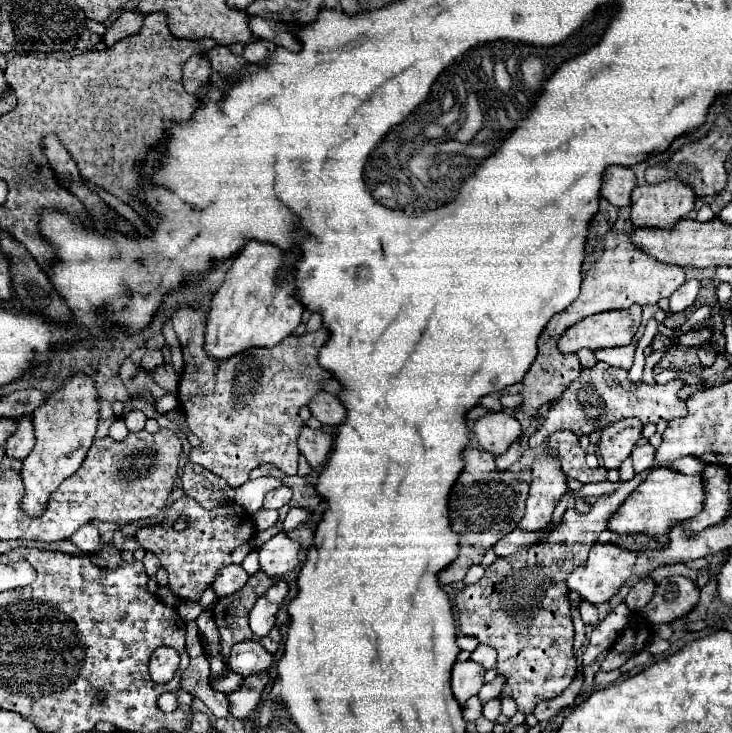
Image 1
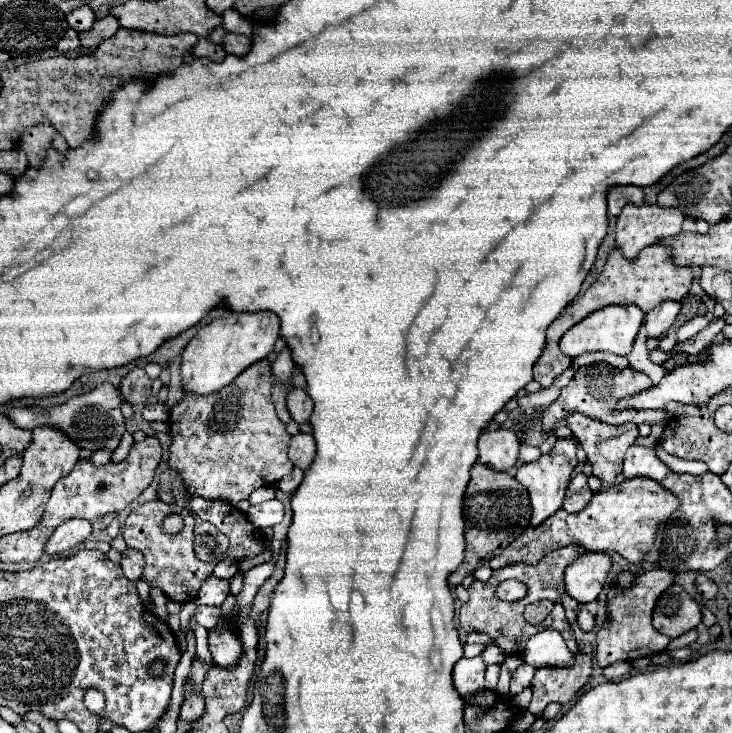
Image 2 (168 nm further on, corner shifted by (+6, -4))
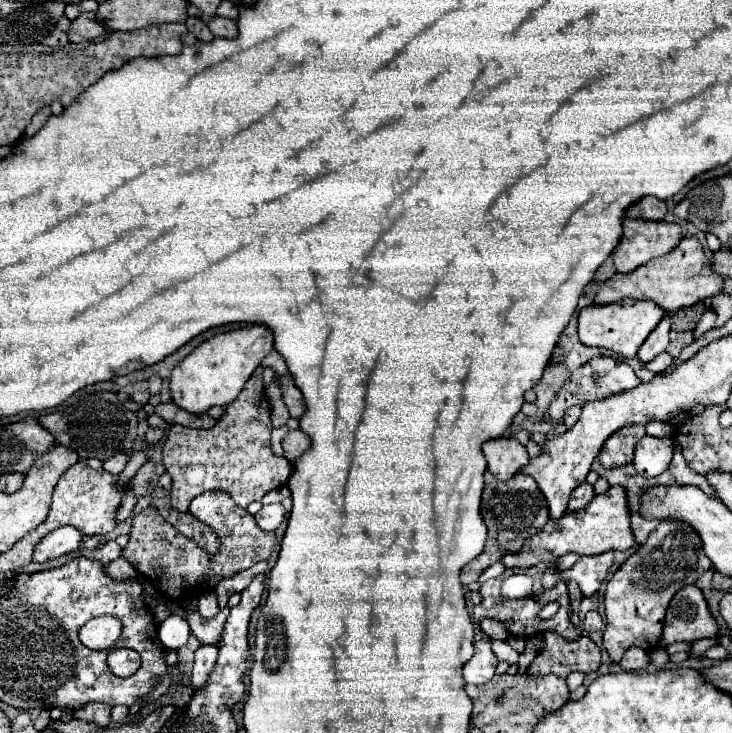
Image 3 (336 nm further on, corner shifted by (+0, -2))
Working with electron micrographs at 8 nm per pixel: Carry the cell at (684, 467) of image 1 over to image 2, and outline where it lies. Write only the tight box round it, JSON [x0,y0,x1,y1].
[623,446,669,480]

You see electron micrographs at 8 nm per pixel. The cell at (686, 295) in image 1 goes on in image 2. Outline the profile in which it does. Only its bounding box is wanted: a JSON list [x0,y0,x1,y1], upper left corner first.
[645,300,681,338]

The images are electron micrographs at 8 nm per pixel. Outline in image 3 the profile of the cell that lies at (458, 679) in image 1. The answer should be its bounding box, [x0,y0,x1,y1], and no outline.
[463,640,497,684]

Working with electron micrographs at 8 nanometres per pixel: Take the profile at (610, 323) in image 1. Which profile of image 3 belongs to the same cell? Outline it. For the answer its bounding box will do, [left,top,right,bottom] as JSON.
[577,298,665,358]

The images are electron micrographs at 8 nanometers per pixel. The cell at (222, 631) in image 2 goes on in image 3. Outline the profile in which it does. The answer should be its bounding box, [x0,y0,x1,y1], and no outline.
[187,606,229,644]

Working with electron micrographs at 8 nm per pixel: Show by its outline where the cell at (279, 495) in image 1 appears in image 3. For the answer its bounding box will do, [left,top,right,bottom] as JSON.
[255,504,285,530]

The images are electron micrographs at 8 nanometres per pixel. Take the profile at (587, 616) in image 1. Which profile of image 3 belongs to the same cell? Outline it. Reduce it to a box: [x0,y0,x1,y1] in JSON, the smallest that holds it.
[583,610,603,634]

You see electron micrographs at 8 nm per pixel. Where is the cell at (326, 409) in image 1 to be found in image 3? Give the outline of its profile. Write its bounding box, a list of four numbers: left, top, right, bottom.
[281,376,305,418]

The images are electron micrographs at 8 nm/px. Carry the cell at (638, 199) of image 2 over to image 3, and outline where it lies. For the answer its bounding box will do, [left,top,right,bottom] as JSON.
[625,196,667,220]

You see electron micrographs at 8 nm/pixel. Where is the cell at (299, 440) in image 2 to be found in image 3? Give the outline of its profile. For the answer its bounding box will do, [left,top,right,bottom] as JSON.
[283,430,311,462]

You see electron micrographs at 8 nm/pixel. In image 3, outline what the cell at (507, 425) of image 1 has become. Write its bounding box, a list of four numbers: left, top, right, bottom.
[483,438,529,480]

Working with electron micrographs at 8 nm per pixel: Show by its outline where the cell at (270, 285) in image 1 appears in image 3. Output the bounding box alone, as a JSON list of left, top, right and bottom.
[171,324,273,414]

